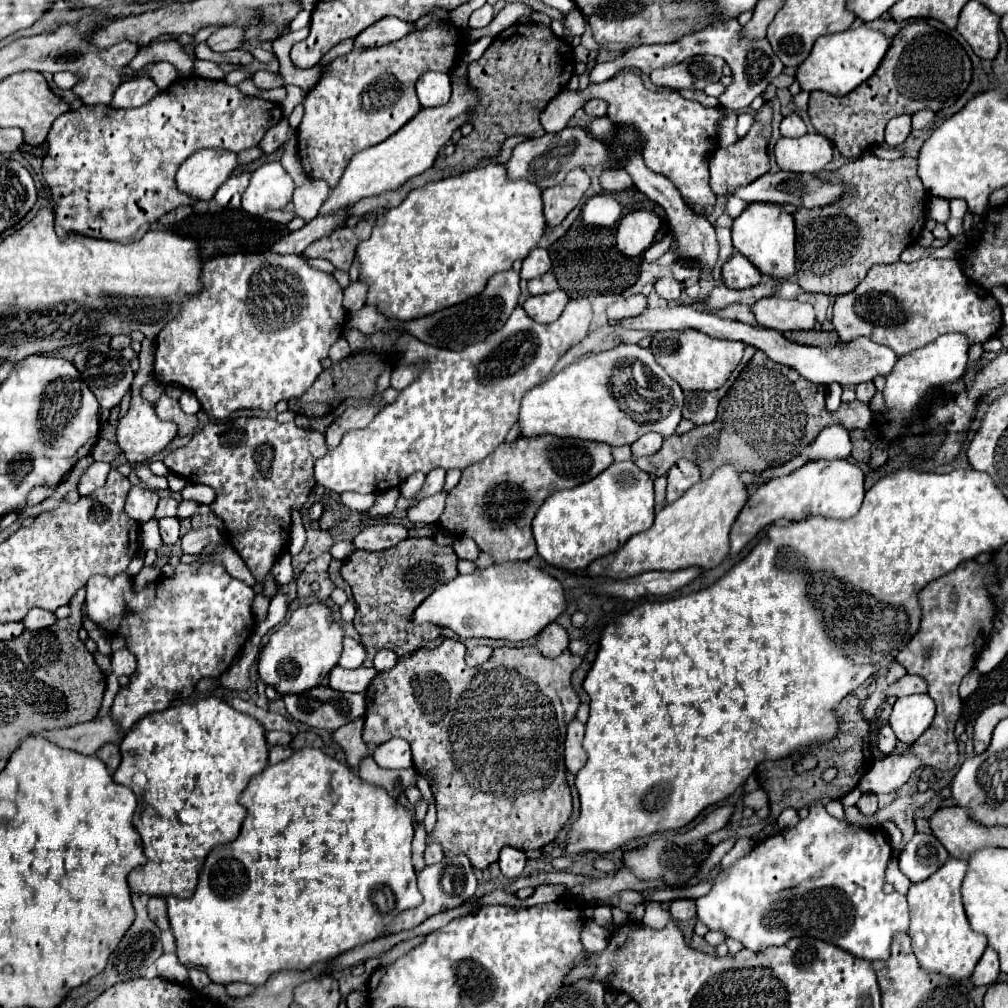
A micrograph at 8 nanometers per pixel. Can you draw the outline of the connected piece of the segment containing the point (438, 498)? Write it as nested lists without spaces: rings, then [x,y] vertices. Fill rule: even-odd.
[[[446,492],[428,496],[420,504],[416,504],[416,508],[410,508],[406,516],[408,516],[408,520],[412,524],[420,524],[420,526],[424,526],[424,524],[436,524],[440,514],[444,512],[444,502],[446,502]]]

